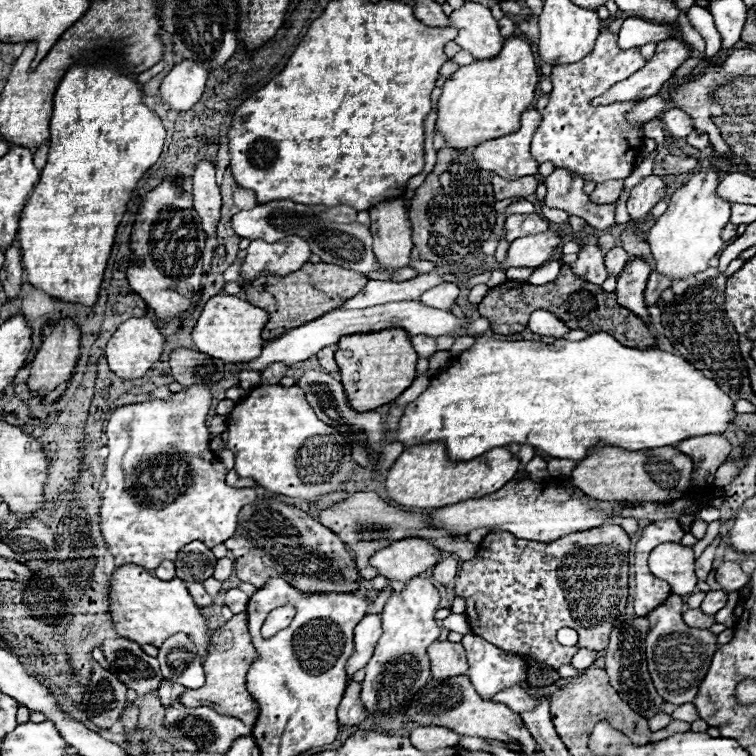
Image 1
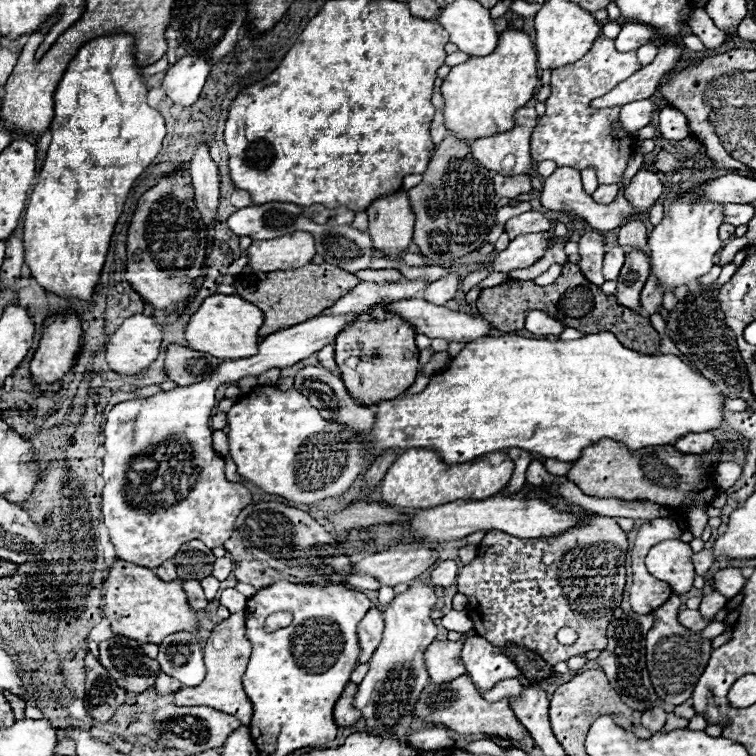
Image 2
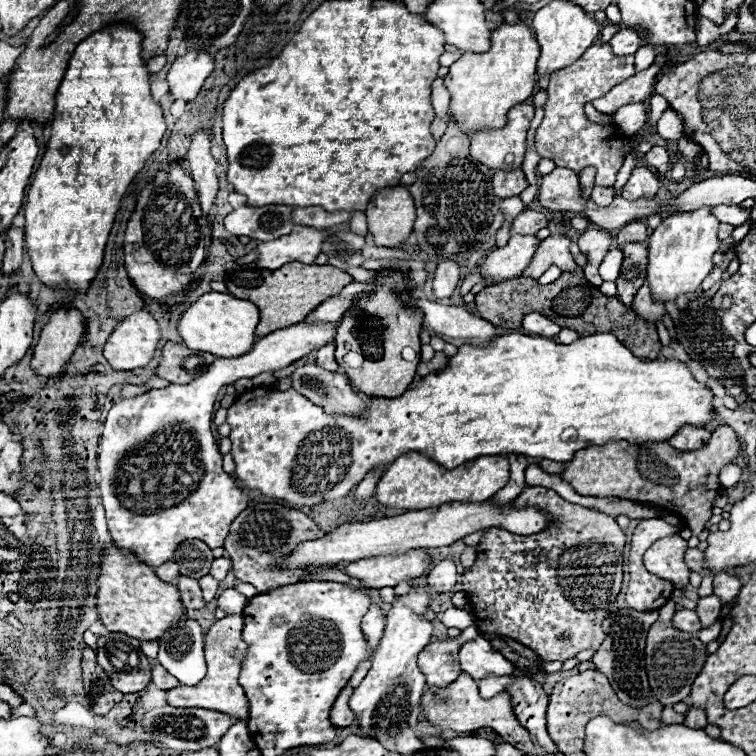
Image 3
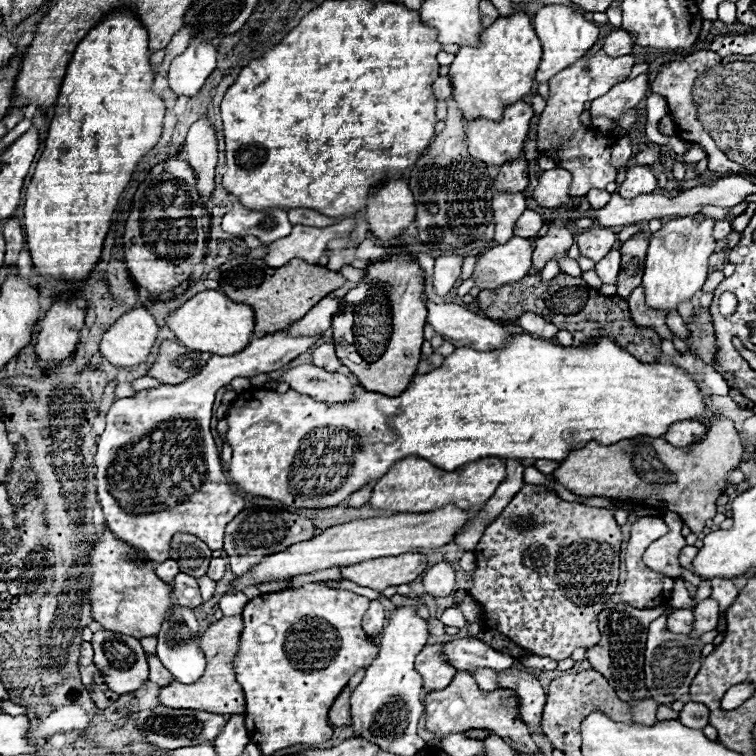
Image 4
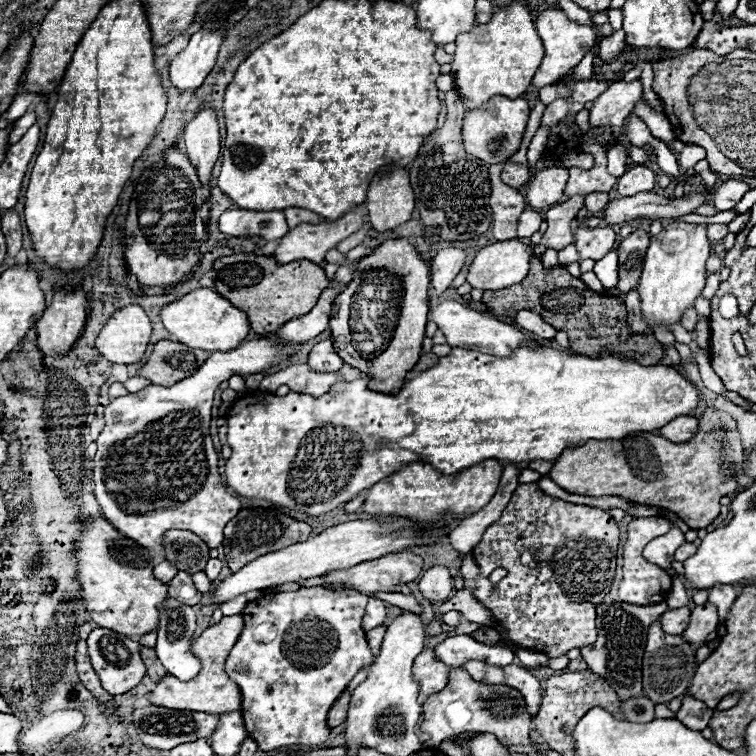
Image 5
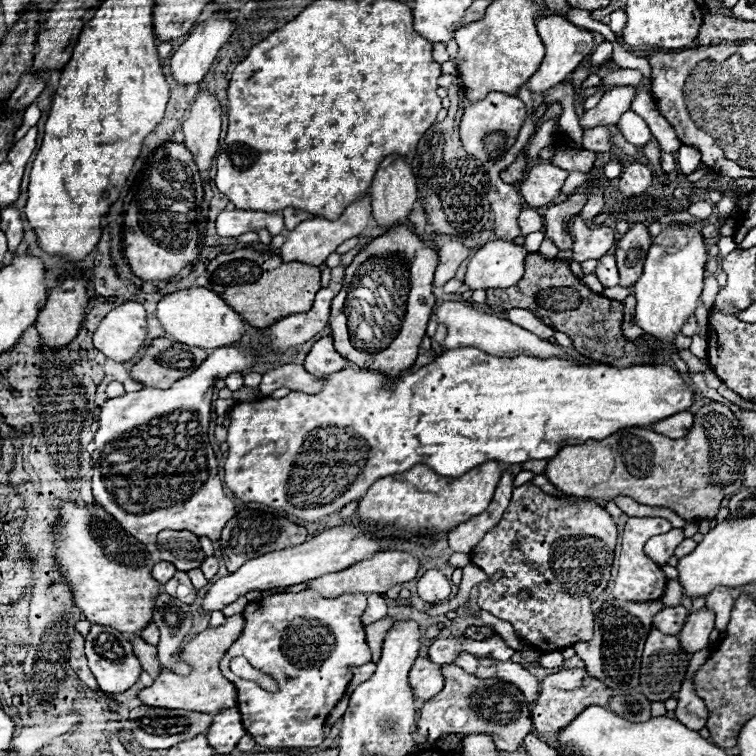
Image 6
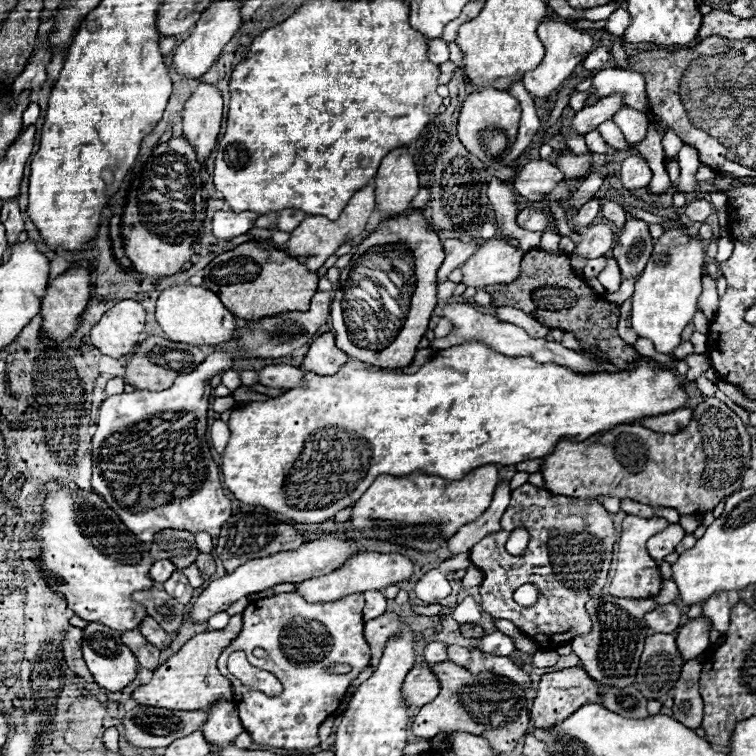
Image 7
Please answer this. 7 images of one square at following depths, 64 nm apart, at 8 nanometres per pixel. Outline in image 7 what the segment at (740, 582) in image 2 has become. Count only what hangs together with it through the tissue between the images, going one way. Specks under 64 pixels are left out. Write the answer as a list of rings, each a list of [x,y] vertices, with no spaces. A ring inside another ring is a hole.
[[[716,592],[708,602],[704,602],[704,614],[712,620],[712,628],[718,632],[726,632],[730,624],[730,604],[726,592]]]

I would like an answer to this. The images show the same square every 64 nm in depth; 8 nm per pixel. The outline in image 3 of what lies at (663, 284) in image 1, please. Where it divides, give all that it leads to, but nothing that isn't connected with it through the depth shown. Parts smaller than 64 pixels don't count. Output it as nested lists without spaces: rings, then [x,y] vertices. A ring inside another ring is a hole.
[[[644,284],[642,290],[636,294],[632,308],[636,314],[640,314],[640,318],[644,318],[648,322],[662,320],[662,314],[664,314],[664,304],[652,300],[652,292],[650,292],[648,284]]]

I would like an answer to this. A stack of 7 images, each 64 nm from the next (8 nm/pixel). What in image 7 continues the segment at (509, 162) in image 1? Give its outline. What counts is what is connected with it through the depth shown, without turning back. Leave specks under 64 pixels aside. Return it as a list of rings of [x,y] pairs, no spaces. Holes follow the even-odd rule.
[[[484,88],[480,92],[474,92],[462,104],[460,118],[458,118],[458,138],[466,146],[466,150],[470,154],[474,154],[476,158],[480,158],[482,162],[498,162],[504,158],[504,154],[508,154],[508,148],[514,144],[514,140],[518,136],[520,112],[522,112],[520,102],[514,96],[510,96],[508,92],[502,92],[496,88]],[[494,136],[506,138],[506,142],[500,150],[496,146],[492,146]]]

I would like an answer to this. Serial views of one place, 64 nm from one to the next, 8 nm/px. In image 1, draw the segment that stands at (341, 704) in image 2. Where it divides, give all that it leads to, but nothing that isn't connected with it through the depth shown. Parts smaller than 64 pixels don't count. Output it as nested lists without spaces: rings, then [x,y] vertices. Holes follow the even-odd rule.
[[[352,682],[352,684],[348,684],[346,694],[340,702],[338,720],[340,720],[340,724],[360,724],[366,718],[368,718],[368,710],[364,708],[364,704],[360,700],[360,684]]]

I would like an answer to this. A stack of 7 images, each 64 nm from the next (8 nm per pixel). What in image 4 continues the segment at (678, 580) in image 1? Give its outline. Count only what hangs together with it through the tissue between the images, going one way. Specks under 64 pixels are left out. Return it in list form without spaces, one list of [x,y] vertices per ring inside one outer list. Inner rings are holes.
[[[672,512],[664,516],[664,522],[670,526],[670,532],[664,538],[652,542],[652,546],[648,546],[648,550],[644,552],[644,562],[648,568],[656,570],[658,574],[676,580],[682,578],[682,566],[678,562],[678,554],[686,546],[686,540],[680,534],[684,524],[680,516]]]

